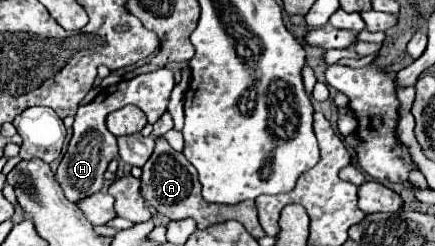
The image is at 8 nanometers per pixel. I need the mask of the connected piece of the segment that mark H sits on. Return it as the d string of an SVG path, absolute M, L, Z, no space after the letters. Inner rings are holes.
M160 68L160 70L148 72L148 74L140 74L132 80L122 80L116 86L102 90L90 104L78 108L78 112L74 116L74 136L58 166L58 172L56 172L56 180L60 182L64 196L70 202L76 202L88 194L98 192L102 188L102 180L104 180L108 162L118 156L116 136L112 136L110 130L106 130L106 116L122 106L134 104L148 116L148 122L154 124L168 110L172 88L174 88L172 72L168 68Z

